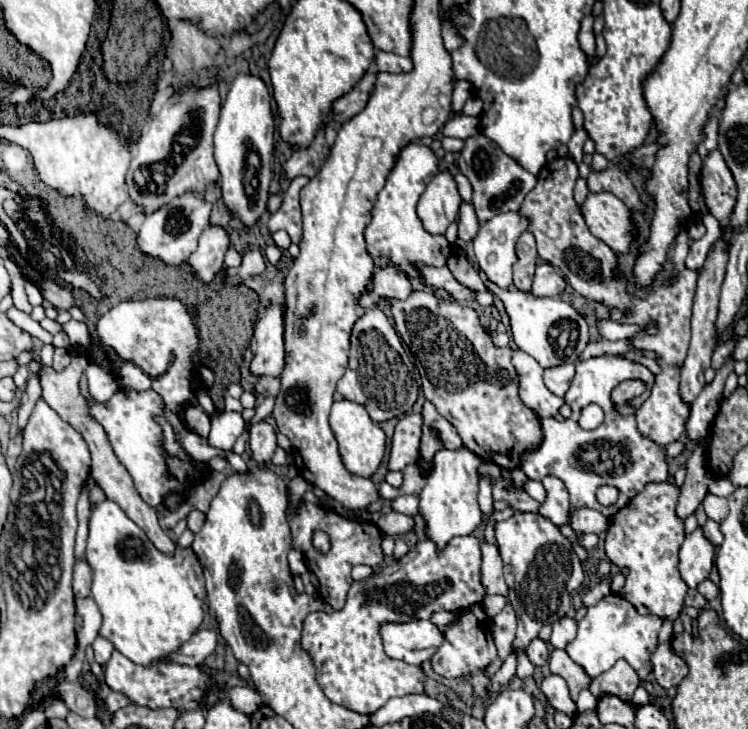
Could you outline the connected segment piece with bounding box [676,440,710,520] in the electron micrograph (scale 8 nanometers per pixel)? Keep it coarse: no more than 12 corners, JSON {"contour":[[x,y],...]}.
{"contour":[[706,444],[686,460],[676,514],[686,520],[708,492]]}

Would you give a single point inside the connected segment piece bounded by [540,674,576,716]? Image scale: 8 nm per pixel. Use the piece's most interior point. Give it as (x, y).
(554, 688)

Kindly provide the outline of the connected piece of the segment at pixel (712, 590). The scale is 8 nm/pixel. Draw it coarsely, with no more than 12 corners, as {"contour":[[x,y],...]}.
{"contour":[[710,580],[698,584],[698,592],[706,600],[714,600],[718,596],[718,586]]}

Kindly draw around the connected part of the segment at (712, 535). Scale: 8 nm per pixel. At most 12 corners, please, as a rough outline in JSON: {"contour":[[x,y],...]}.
{"contour":[[714,520],[702,526],[714,546],[722,544],[722,532]]}

